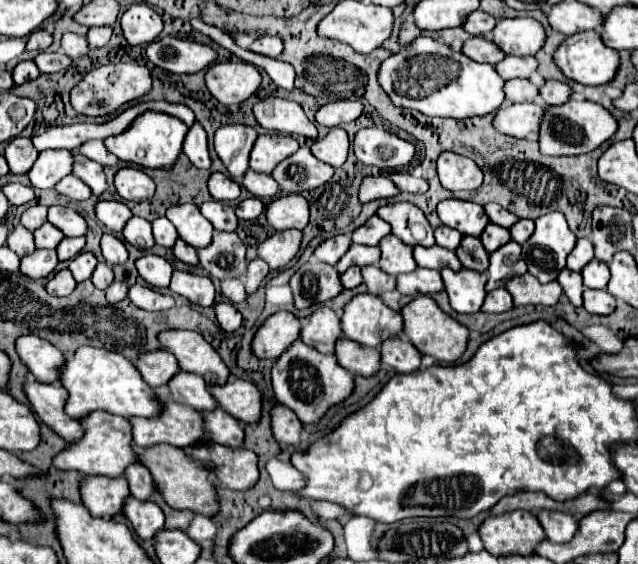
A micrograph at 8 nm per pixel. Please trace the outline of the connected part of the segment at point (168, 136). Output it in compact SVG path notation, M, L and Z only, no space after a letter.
M146 112L134 120L134 124L130 126L130 130L126 130L126 134L120 134L118 138L108 138L104 140L104 144L110 148L112 154L116 154L126 164L138 164L142 168L152 168L152 170L158 168L168 170L176 164L182 152L186 132L188 132L186 126L182 126L178 118L170 118L158 112Z

